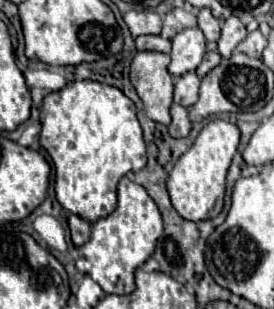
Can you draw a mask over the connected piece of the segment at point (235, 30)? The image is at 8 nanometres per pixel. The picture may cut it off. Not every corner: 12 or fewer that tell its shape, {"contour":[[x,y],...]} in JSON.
{"contour":[[238,17],[222,25],[218,53],[228,59],[246,37],[246,27]]}

